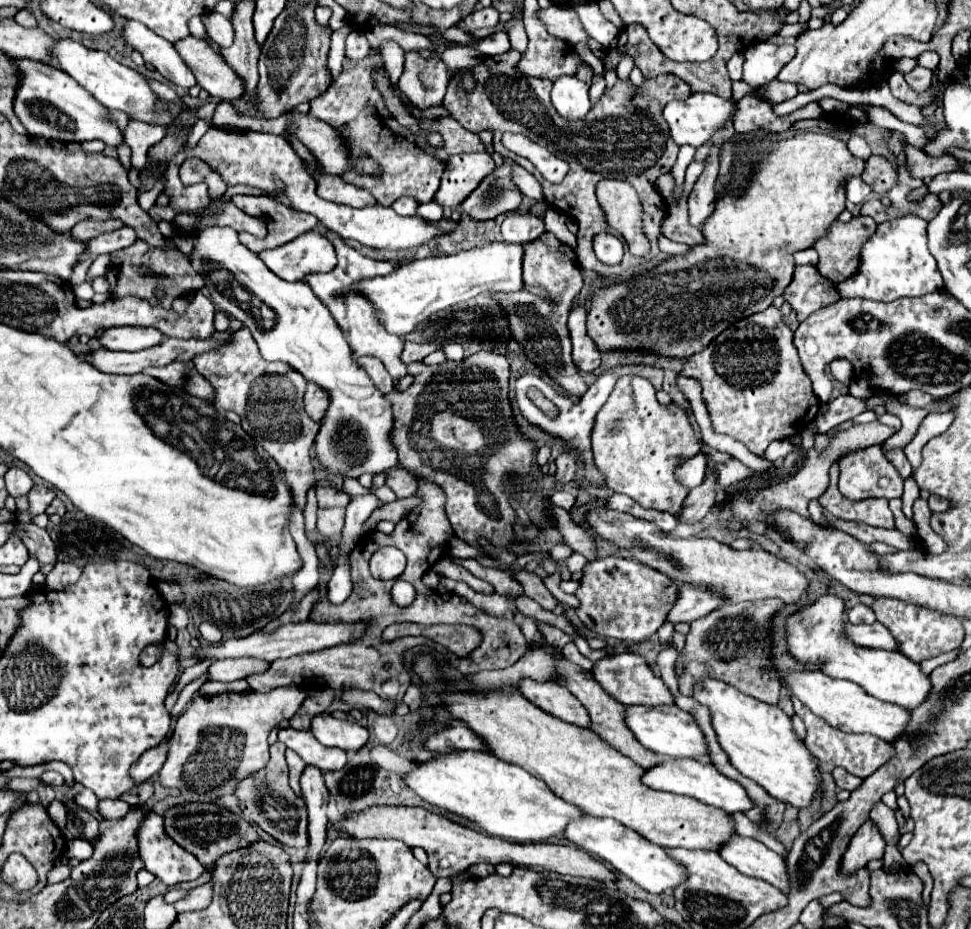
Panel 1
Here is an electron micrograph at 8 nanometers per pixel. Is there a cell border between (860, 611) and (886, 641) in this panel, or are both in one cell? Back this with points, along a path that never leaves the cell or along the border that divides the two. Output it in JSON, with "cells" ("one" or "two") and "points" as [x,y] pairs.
{"cells":"two","points":[[847,621],[850,621],[852,624],[855,625],[870,625],[874,624],[874,622],[877,621]]}

